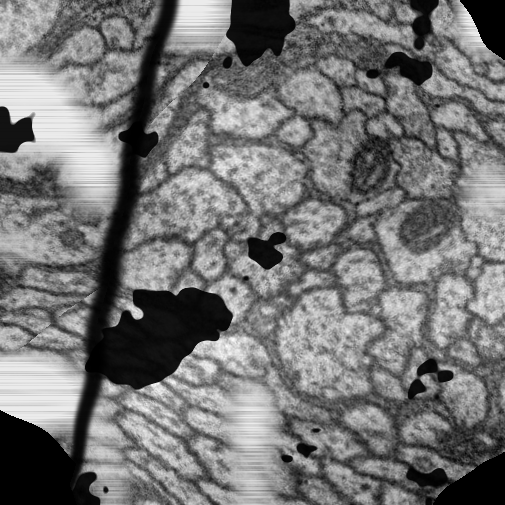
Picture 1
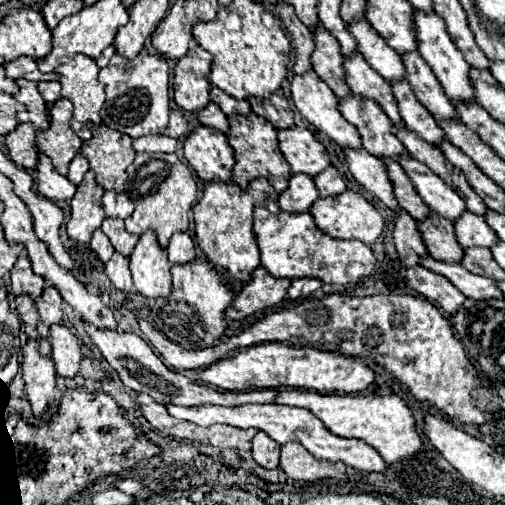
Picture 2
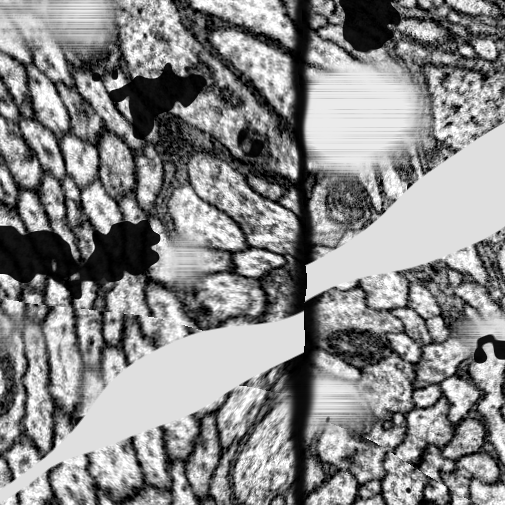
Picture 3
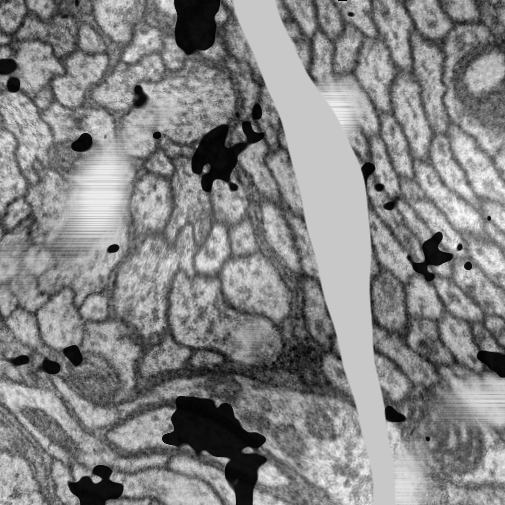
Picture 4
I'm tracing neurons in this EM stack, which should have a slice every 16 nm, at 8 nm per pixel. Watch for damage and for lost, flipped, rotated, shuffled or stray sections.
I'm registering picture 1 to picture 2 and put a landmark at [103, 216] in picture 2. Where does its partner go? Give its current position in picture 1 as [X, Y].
[389, 110]

